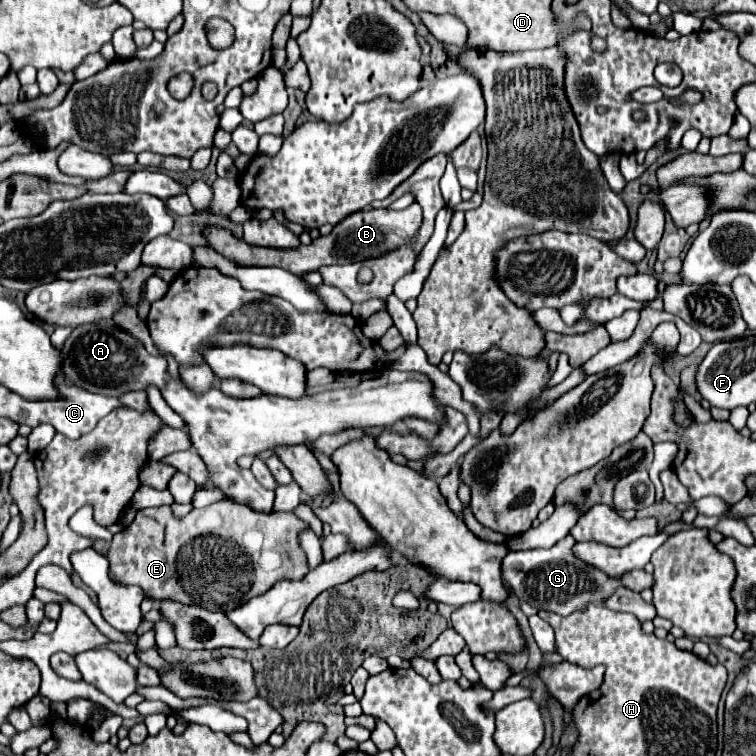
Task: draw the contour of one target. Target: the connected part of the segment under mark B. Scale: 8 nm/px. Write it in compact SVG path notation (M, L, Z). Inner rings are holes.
M411 204L405 210L363 210L357 214L347 216L347 220L339 222L329 236L319 236L309 246L299 246L295 250L277 250L277 248L255 248L251 244L245 244L245 240L235 238L229 230L221 228L207 228L205 236L209 238L209 244L213 248L219 248L223 256L231 256L231 260L239 260L239 264L251 264L251 266L279 266L283 270L289 270L295 276L303 276L307 272L315 272L321 266L331 264L349 264L359 260L369 260L375 256L381 256L383 252L391 252L391 248L397 248L399 244L407 244L411 236L415 234L415 228L421 224L421 208L417 204Z

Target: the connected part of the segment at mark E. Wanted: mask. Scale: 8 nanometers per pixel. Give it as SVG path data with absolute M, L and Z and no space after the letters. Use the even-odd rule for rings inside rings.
M221 500L201 510L193 508L187 516L177 518L171 506L143 508L137 512L133 524L125 532L113 536L107 560L111 564L111 580L115 584L139 586L145 596L153 600L175 600L181 604L193 604L215 612L231 612L247 600L265 594L277 580L301 580L307 574L307 556L299 544L299 534L307 530L307 522L293 512L255 512L247 506ZM183 550L183 578L177 574L177 558Z

